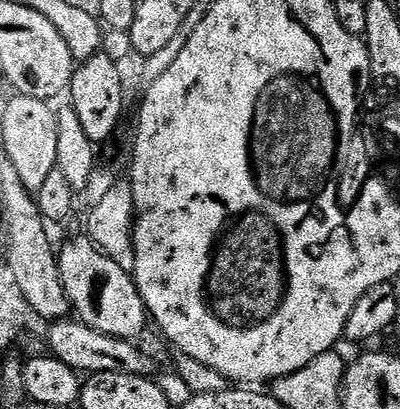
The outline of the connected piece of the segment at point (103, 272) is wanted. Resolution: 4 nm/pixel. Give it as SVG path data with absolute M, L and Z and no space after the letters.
M88 236L73 238L65 247L60 247L57 263L63 288L67 288L69 303L80 321L113 338L138 337L136 334L150 321L150 316L130 271L119 268Z

